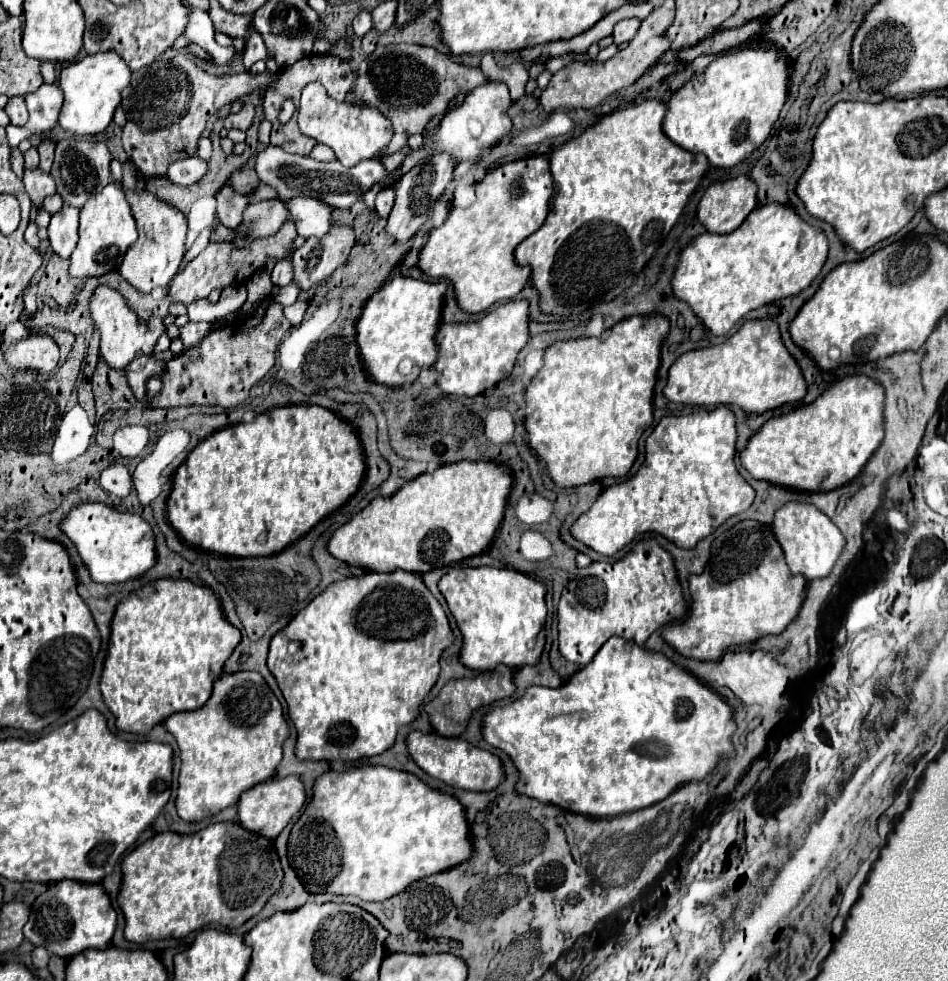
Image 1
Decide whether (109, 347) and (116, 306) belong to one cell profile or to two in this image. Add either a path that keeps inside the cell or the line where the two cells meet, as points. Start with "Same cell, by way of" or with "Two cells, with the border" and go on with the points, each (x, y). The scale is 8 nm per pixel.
Same cell, by way of (120, 336)

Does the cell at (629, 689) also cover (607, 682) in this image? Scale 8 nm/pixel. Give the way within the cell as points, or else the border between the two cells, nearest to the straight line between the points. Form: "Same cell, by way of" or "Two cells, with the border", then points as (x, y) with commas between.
Same cell, by way of (618, 680)

